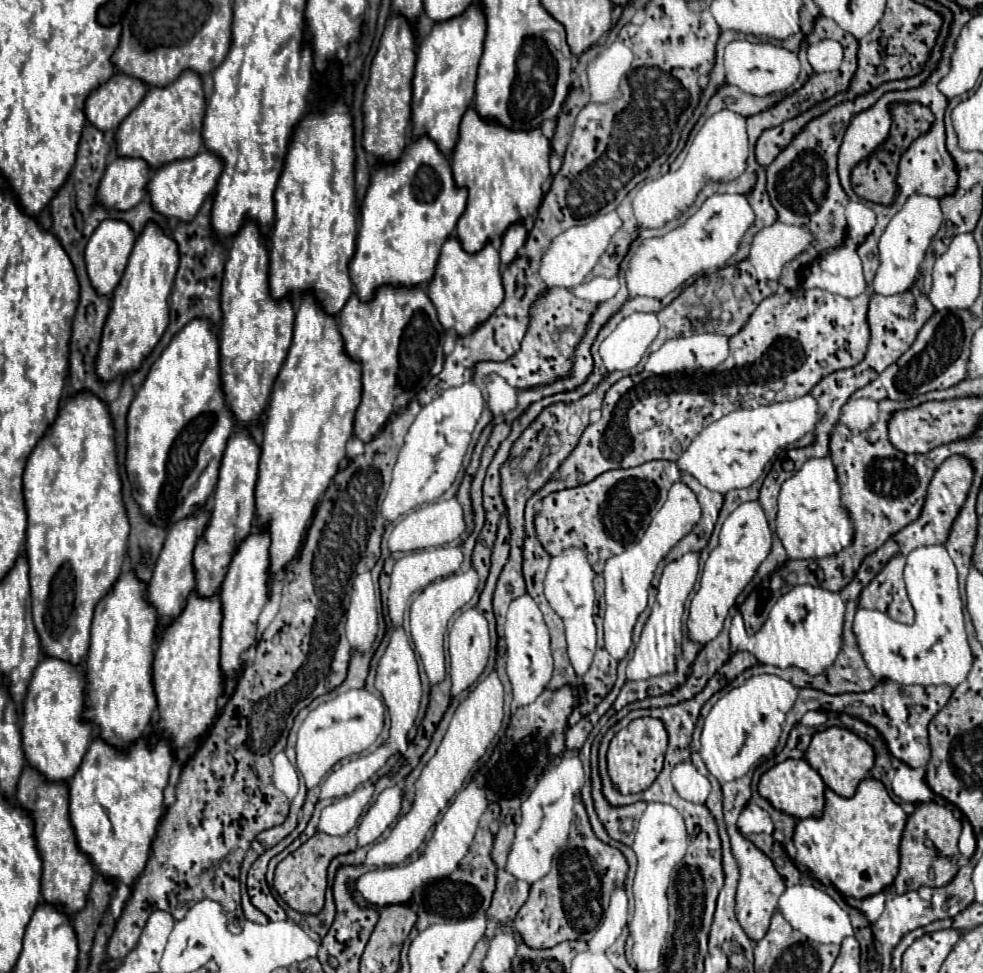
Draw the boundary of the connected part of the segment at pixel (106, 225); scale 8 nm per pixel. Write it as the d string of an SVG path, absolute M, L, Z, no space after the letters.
M105 220L99 224L99 228L93 232L93 236L87 242L85 248L85 264L87 264L87 274L91 284L95 286L97 294L111 296L115 292L115 286L119 284L119 278L123 276L123 270L127 266L129 254L135 244L135 232L129 228L129 224L119 222L119 220Z

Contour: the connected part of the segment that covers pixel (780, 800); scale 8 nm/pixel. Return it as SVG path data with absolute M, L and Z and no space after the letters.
M785 760L785 762L773 766L771 770L767 770L759 782L759 794L767 802L771 802L773 808L777 808L779 812L785 812L797 820L823 816L825 790L827 790L825 782L805 760Z

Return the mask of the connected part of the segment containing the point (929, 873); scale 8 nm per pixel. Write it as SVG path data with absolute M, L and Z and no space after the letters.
M917 804L915 812L909 816L903 838L901 838L901 864L899 874L893 882L897 894L905 894L917 890L921 886L947 886L957 874L957 860L959 860L959 836L961 836L961 822L955 820L949 808L931 804Z

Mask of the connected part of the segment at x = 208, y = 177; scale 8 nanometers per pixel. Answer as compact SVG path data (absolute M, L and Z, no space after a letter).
M207 150L199 152L197 156L189 160L177 160L173 164L167 164L153 172L151 182L147 184L147 196L151 202L151 208L159 212L165 218L177 218L181 222L191 222L207 196L215 190L215 184L219 180L219 174L223 170L221 160L215 154L207 154Z

